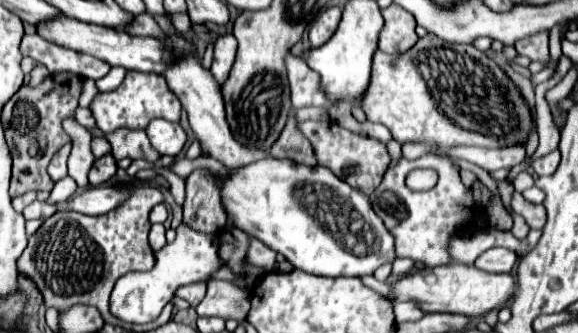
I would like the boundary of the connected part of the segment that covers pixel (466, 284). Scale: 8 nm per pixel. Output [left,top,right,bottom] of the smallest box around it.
[392,263,516,317]

